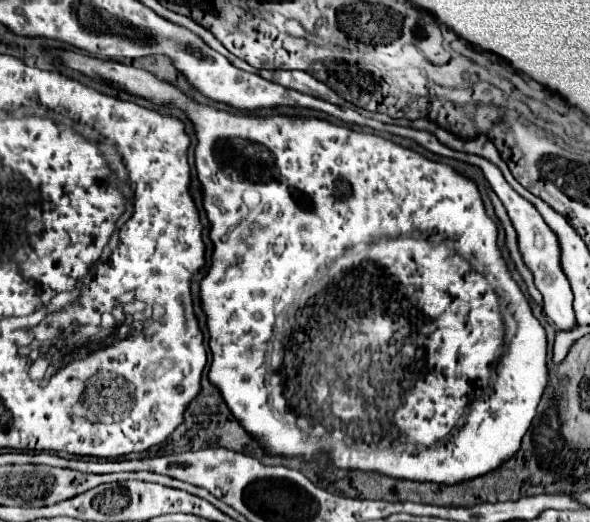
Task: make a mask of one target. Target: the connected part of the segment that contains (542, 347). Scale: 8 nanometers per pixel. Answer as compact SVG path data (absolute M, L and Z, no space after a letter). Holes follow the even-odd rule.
M60 51L60 53L58 53L58 55L60 55L60 57L62 57L62 61L64 61L64 63L66 63L66 65L68 65L68 67L72 67L72 69L76 69L76 71L80 71L80 73L84 73L84 75L88 75L88 77L90 77L90 79L94 79L94 81L102 81L102 83L108 83L108 85L112 85L112 87L116 87L116 89L122 89L122 91L126 91L126 93L130 93L130 95L136 95L136 97L142 97L142 99L146 99L146 101L150 101L150 103L156 103L156 105L174 105L174 107L178 107L178 109L182 109L182 111L184 111L184 113L186 113L186 117L188 117L188 119L190 119L190 121L192 121L192 125L194 125L194 131L196 131L196 139L198 139L198 143L196 143L196 151L194 151L194 155L196 155L196 175L198 175L198 181L200 181L200 187L202 187L202 193L204 193L204 211L206 211L206 217L208 217L208 221L210 221L210 239L212 239L212 241L214 241L214 253L212 253L212 255L214 255L214 257L212 257L212 263L210 263L210 269L208 269L208 275L204 275L204 277L202 277L202 281L200 281L200 305L202 305L202 311L204 311L204 315L206 315L206 327L208 327L208 333L210 333L210 349L212 349L212 365L210 365L210 375L208 375L208 379L210 379L210 383L212 383L212 385L214 385L214 387L218 387L218 391L220 391L220 393L222 393L222 397L224 397L224 401L226 401L226 405L228 405L228 407L230 407L230 411L232 411L232 415L234 415L234 419L236 419L236 421L238 421L238 423L240 423L240 425L242 425L242 429L244 429L244 431L246 431L246 433L248 433L248 435L254 435L254 439L256 439L256 441L258 441L258 443L260 443L260 445L262 445L262 449L264 449L264 451L266 451L266 455L272 455L272 457L290 457L290 459L294 459L294 457L304 457L304 461L320 461L320 455L322 455L322 447L314 447L314 443L306 443L306 439L302 439L302 433L304 433L304 435L306 435L306 437L310 437L310 439L322 439L322 437L324 437L324 435L326 435L326 433L332 433L332 435L336 435L336 437L348 437L348 439L350 439L350 441L362 441L362 443L338 443L338 449L336 449L336 451L334 451L334 457L332 457L332 459L330 459L330 461L332 461L332 465L336 465L336 467L338 467L338 469L346 469L346 471L376 471L376 473L380 473L380 475L386 475L386 477L394 477L394 479L408 479L408 481L420 481L420 483L426 483L426 481L428 481L428 483L442 483L442 485L456 485L456 483L462 483L462 481L468 481L468 479L476 479L476 477L482 477L482 475L486 475L486 473L490 473L490 471L494 471L494 469L498 469L498 467L500 467L500 465L502 465L502 463L506 463L506 461L508 461L508 459L512 459L512 457L514 457L514 455L516 455L516 453L518 453L518 449L520 449L520 443L522 443L522 437L524 437L524 435L526 435L526 431L528 431L528 429L530 429L530 425L532 425L532 419L534 419L534 417L536 417L536 407L538 407L538 403L540 403L540 399L542 399L542 395L544 395L544 389L546 389L546 385L548 385L548 367L546 367L546 355L548 355L548 341L546 341L546 329L544 329L544 327L542 327L542 325L540 325L540 321L538 321L538 319L536 319L536 317L534 317L534 315L532 315L532 309L530 309L530 303L528 303L528 299L526 299L526 295L524 295L524 293L522 293L522 291L504 291L504 289L508 289L508 285L510 285L510 287L512 287L512 289L514 289L514 287L520 287L520 285L518 285L518 283L516 283L516 281L514 281L514 279L512 279L512 275L510 275L510 271L508 271L508 265L506 265L506 261L504 261L504 257L502 257L502 253L500 253L500 249L498 249L498 227L496 227L496 223L494 223L494 221L492 221L492 219L490 219L490 217L488 217L488 215L486 215L486 209L484 209L484 203L482 203L482 195L480 195L480 189L478 189L478 185L476 185L476 183L474 183L474 181L472 181L472 179L470 179L470 177L466 177L466 175L462 175L462 173L458 173L458 171L456 171L456 169L454 169L454 167L450 167L450 165L446 165L446 163L438 163L438 161L430 161L430 159L426 159L426 157L424 157L424 155L420 155L420 153L416 153L416 151L412 151L412 149L406 149L406 147L400 147L400 145L396 145L396 143L392 143L392 141L388 141L388 139L384 139L384 137L378 137L378 135L374 135L374 133L362 133L362 131L354 131L354 129L350 129L350 127L344 127L344 125L334 125L334 123L330 123L330 121L326 121L326 119L316 119L316 117L288 117L288 115L266 115L266 117L260 117L260 115L236 115L236 113L230 113L230 111L222 111L222 109L216 109L216 107L212 107L212 105L204 105L204 103L198 103L198 101L194 101L194 99L190 99L190 97L188 97L188 95L186 95L186 93L182 93L182 91L180 91L180 89L178 89L178 87L176 87L176 85L172 85L172 83L166 83L166 81L160 81L160 79L158 79L158 77L154 77L154 75L152 75L152 73L148 73L148 71L144 71L144 69L136 69L136 67L128 67L128 65L122 65L122 63L116 63L116 61L102 61L102 59L94 59L94 57L88 57L88 55L80 55L80 53L64 53L64 51ZM424 229L430 229L430 233L446 233L446 235L448 235L448 239L446 239L446 243L450 243L450 247L454 247L454 249L450 249L450 247L448 247L448 245L446 245L446 243L442 243L442 241L440 241L440 243L430 243L430 241L428 241L428 239L426 239L426 237L410 237L410 235L416 235L416 233L420 233L420 231L424 231ZM370 241L372 241L372 245L370 245L370 247L368 247L368 249L364 249L364 251L346 251L346 253L344 253L344 249L348 249L348 247L354 247L354 245L360 245L360 243L370 243ZM456 247L458 247L458 253L466 253L466 255L474 255L474 259L478 259L478 261L472 261L472 263L470 263L470 261L468 261L468 259L466 259L466 257L462 257L462 255L458 255L458 253L456 253ZM498 295L500 295L500 297L502 297L502 299L504 299L504 301L506 301L506 303L508 303L508 309L510 309L510 311L512 311L512 315L514 315L514 319L516 319L516 323L518 323L518 331L516 331L516 335L514 335L514 337L512 337L512 339L510 339L510 341L506 341L506 347L504 347L504 337L506 337L506 329L504 329L504 313L502 313L502 307L500 307L500 297L498 297ZM270 337L272 337L272 349L274 349L274 353L276 353L276 355L278 355L278 357L280 357L280 365L278 365L278 367L276 367L276 371L274 371L274 377L276 377L276 379L278 379L278 381L280 381L280 383L278 383L278 385L280 385L280 393L272 393L272 397L270 397L270 399L272 399L272 401L270 401L270 403L272 403L272 405L268 405L268 403L266 403L266 385L264 385L264 375L266 375L266 367L264 367L264 365L266 365L266 341L268 341L268 339L270 339ZM290 421L296 421L296 427L290 427ZM452 431L454 431L454 435L452 435L452 439L448 439L448 447L434 447L434 451L422 451L422 449L430 449L430 447L432 447L432 445L434 445L434 443L442 443L442 441L444 441L444 439L446 439L446 437L448 437L448 435L450 435L450 433L452 433ZM382 441L388 441L388 443L392 443L392 441L406 441L406 443L408 443L408 445L410 445L410 447L406 447L406 445L400 445L400 443L396 443L396 447L390 447L390 451L380 451L380 447L374 447L374 449L372 449L372 447L368 447L368 445L366 445L366 443L370 443L370 445L372 445L372 443L374 443L374 445L380 445L380 443L382 443ZM410 449L418 449L418 451L422 451L422 453L416 453L416 455L414 455L414 453L412 453L412 451L410 451Z

